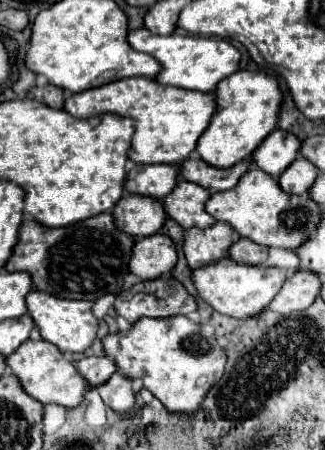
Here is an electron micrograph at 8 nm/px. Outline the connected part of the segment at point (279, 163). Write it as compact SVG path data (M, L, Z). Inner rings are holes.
M274 129L274 133L266 137L266 141L262 141L262 145L254 151L252 157L262 171L278 179L284 173L284 169L298 157L300 145L302 141L294 133Z

